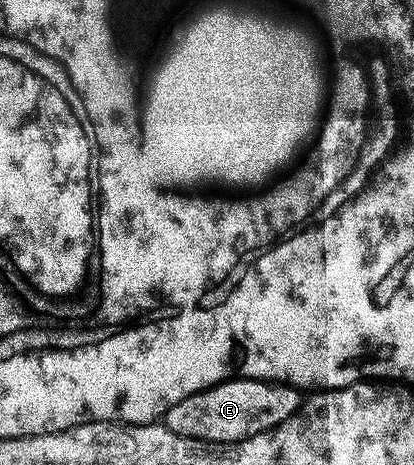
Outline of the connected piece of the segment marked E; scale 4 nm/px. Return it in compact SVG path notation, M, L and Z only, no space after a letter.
M231 378L229 382L209 386L206 390L180 400L180 404L172 404L172 408L168 408L164 415L164 424L176 432L176 436L195 438L201 442L239 442L278 426L288 415L293 414L300 405L298 394L295 387L280 382L261 382L259 378Z

